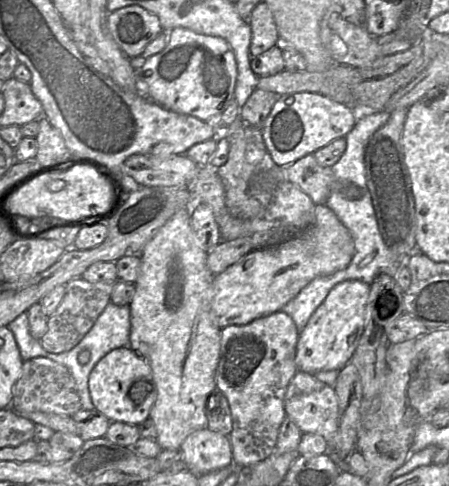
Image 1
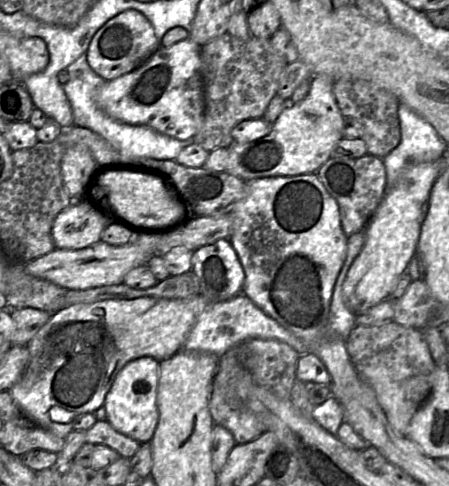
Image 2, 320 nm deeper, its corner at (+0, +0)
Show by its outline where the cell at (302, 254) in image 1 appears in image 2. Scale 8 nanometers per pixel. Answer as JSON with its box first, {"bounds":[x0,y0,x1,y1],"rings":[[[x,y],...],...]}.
{"bounds":[8,294,211,438],"rings":[[[198,294],[183,299],[138,298],[65,307],[52,313],[28,343],[28,364],[8,392],[24,416],[54,435],[66,438],[76,417],[103,407],[117,374],[128,362],[145,356],[160,362],[182,350],[197,319],[211,304]]]}

